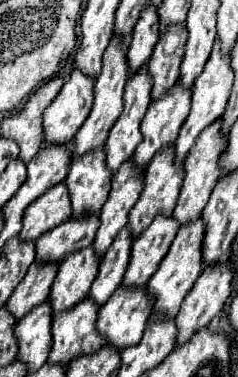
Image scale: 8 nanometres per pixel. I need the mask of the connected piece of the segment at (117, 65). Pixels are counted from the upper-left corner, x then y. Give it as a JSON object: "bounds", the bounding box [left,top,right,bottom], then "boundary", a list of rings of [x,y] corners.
{"bounds":[73,34,129,156],"boundary":[[[113,34],[107,52],[103,56],[103,70],[99,74],[99,78],[95,80],[95,102],[91,108],[91,114],[87,116],[87,120],[83,122],[83,126],[79,128],[79,132],[75,134],[73,140],[73,154],[81,156],[93,148],[101,148],[107,140],[107,134],[111,130],[111,126],[115,124],[115,120],[121,116],[123,112],[123,86],[127,82],[129,70],[127,70],[127,52],[125,52],[125,38],[121,34]]]}

